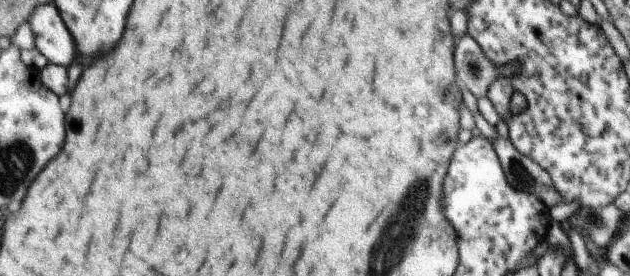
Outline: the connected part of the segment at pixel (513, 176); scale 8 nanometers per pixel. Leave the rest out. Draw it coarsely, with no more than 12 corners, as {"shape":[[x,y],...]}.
{"shape":[[498,133],[493,146],[514,189],[548,209],[563,202],[550,174]]}

